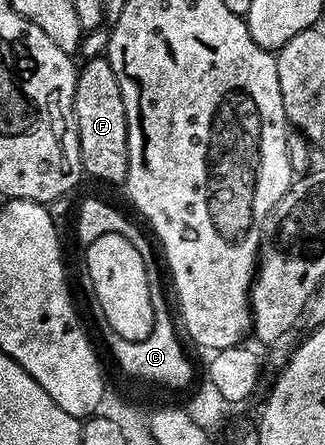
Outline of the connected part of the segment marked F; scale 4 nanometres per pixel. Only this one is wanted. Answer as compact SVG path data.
M104 56L87 59L83 65L79 67L74 88L80 165L87 177L89 174L100 182L123 183L128 176L128 129L118 76L114 76L114 68L110 68Z

